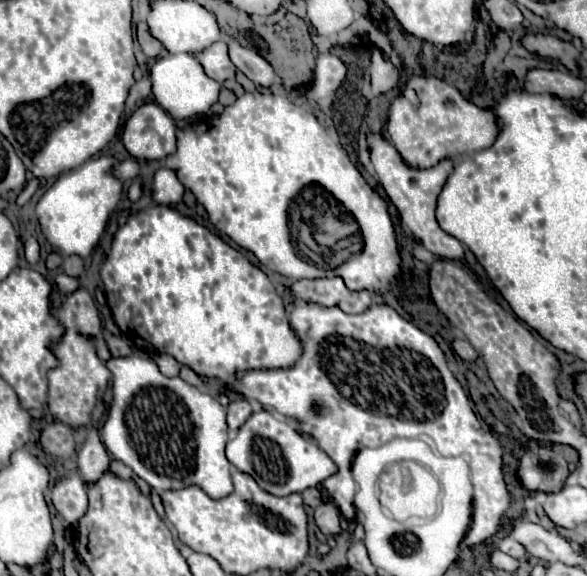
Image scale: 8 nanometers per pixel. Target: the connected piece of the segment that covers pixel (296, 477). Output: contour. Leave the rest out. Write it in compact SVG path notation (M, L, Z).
M266 408L254 412L240 426L238 434L226 446L226 456L238 470L250 474L258 482L258 486L262 486L262 490L274 496L304 492L310 486L322 484L328 476L332 476L338 470L330 456L316 446L316 442L300 434L296 422L276 418Z

